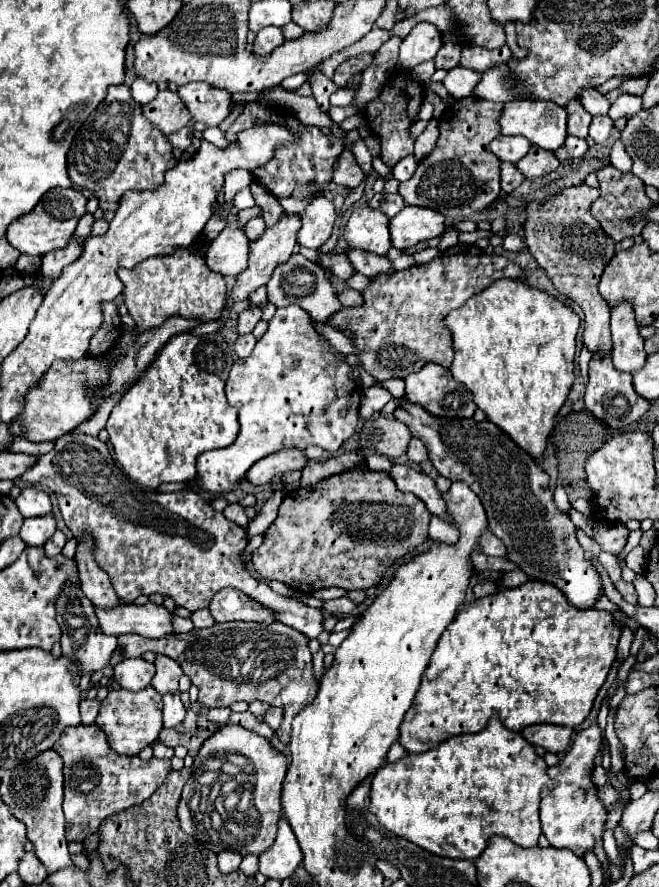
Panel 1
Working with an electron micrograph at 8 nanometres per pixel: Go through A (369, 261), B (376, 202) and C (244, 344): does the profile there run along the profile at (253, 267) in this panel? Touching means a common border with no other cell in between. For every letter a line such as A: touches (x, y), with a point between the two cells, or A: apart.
A: apart
B: apart
C: apart

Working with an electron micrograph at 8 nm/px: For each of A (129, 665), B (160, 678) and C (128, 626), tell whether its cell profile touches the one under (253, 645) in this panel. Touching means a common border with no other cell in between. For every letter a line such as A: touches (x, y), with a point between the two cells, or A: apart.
A: touches (133, 657)
B: touches (173, 660)
C: touches (144, 636)

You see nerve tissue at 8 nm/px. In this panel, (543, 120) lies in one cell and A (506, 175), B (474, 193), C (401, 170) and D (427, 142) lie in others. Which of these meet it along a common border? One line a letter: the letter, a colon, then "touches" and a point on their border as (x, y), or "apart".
A: apart
B: touches (498, 119)
C: apart
D: apart

